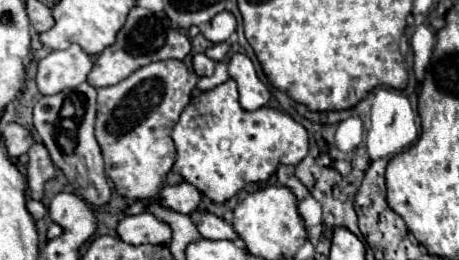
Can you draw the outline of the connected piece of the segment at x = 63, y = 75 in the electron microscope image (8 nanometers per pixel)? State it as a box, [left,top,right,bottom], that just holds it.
[37,43,93,95]

